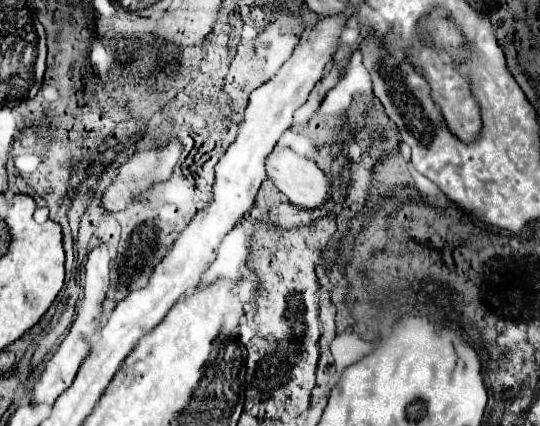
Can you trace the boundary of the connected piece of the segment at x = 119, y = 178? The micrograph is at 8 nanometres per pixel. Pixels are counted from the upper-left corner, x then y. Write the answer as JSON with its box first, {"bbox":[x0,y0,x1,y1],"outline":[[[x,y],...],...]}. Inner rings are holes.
{"bbox":[101,136,183,212],"outline":[[[169,136],[169,140],[163,142],[159,148],[139,150],[133,156],[125,158],[121,164],[117,164],[117,176],[115,176],[115,180],[103,192],[103,198],[101,198],[103,208],[107,212],[121,212],[121,210],[127,208],[127,204],[131,204],[133,200],[137,200],[153,184],[169,180],[171,174],[173,174],[173,168],[177,166],[177,162],[181,158],[181,152],[183,152],[181,140],[177,136]]]}

